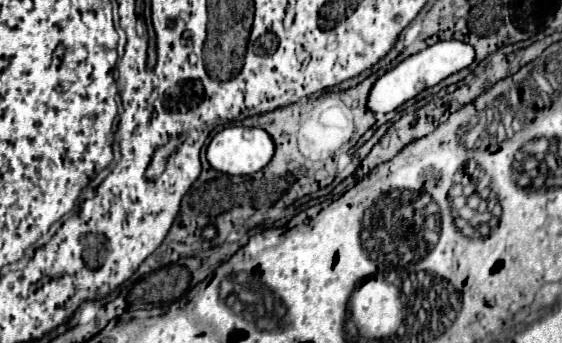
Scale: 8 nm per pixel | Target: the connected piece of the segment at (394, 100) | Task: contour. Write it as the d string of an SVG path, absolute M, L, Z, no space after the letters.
M456 39L438 41L438 43L430 45L430 47L426 47L424 51L406 57L400 65L386 71L384 75L380 75L376 79L376 83L372 85L370 93L368 93L368 109L372 113L378 113L378 115L390 113L396 107L400 107L404 101L416 97L426 87L432 87L432 85L440 83L442 79L446 79L448 75L468 67L472 61L474 61L474 49L468 43L462 43L462 41L456 41Z

